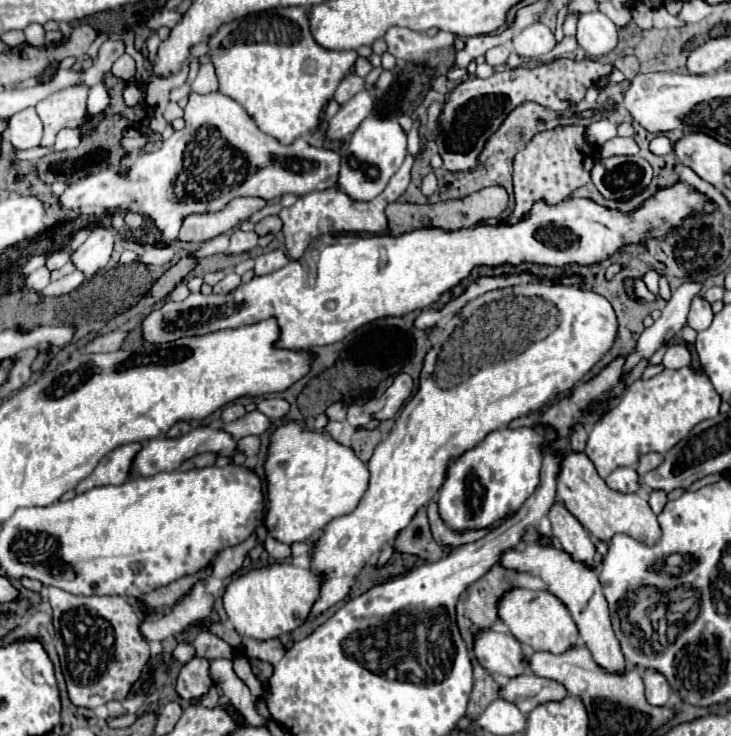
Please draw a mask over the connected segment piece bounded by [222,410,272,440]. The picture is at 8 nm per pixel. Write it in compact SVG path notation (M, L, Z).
M254 410L254 412L248 412L246 416L230 422L230 424L224 424L222 430L230 432L238 440L238 438L244 438L244 436L250 436L250 434L262 436L270 428L270 424L272 422L270 422L268 416L264 416L260 410Z

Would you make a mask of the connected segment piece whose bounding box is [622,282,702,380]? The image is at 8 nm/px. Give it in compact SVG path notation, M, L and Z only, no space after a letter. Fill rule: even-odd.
M684 282L676 292L672 292L672 298L662 310L662 316L640 334L636 350L626 356L626 362L622 366L622 380L628 376L628 372L632 372L632 368L640 360L650 358L662 344L668 344L672 338L680 334L682 326L686 324L690 302L696 294L700 294L700 290L702 290L700 282Z

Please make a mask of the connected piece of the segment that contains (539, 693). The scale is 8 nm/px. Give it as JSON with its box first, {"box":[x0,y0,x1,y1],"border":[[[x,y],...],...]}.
{"box":[500,674,568,714],"border":[[[522,674],[512,678],[502,690],[500,696],[506,698],[508,702],[514,702],[520,712],[528,714],[532,712],[536,706],[546,704],[546,702],[560,702],[562,698],[568,696],[566,688],[560,682],[548,680],[548,678],[540,678],[536,674]]]}

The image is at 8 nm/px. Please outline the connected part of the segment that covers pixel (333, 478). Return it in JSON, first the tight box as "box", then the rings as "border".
{"box":[266,422,368,544],"border":[[[302,422],[280,426],[266,460],[268,512],[266,530],[284,544],[306,542],[330,520],[352,512],[368,488],[368,468],[356,454],[330,438],[330,434],[304,430]]]}

